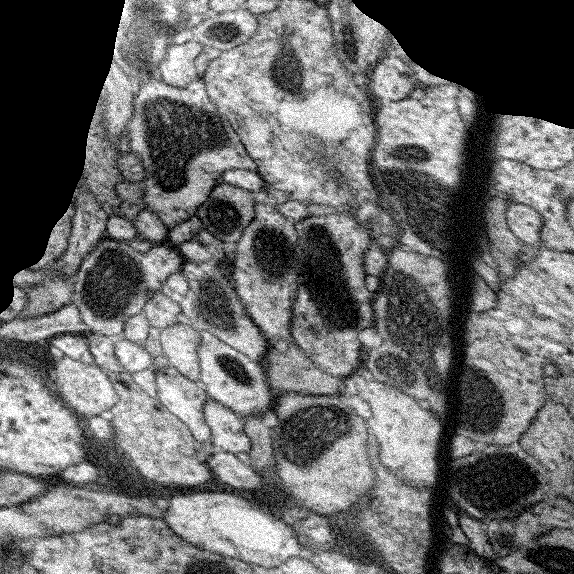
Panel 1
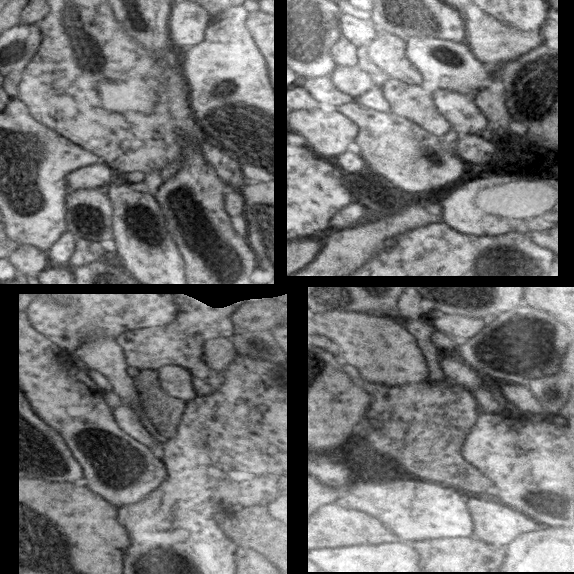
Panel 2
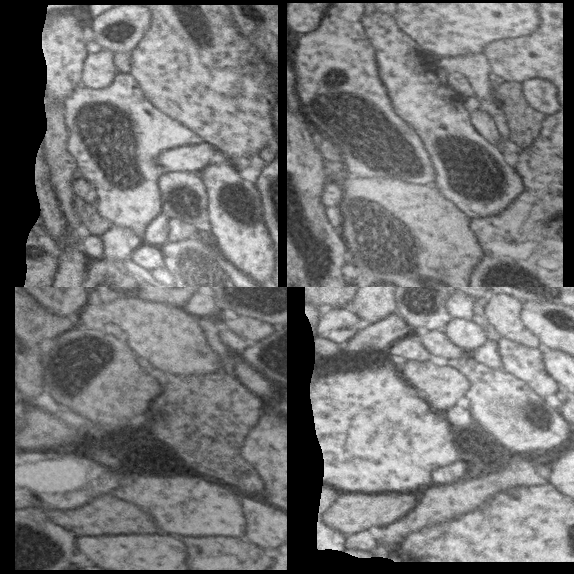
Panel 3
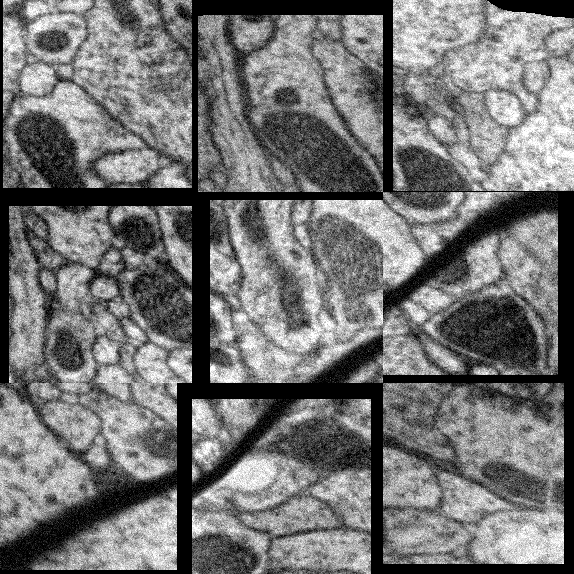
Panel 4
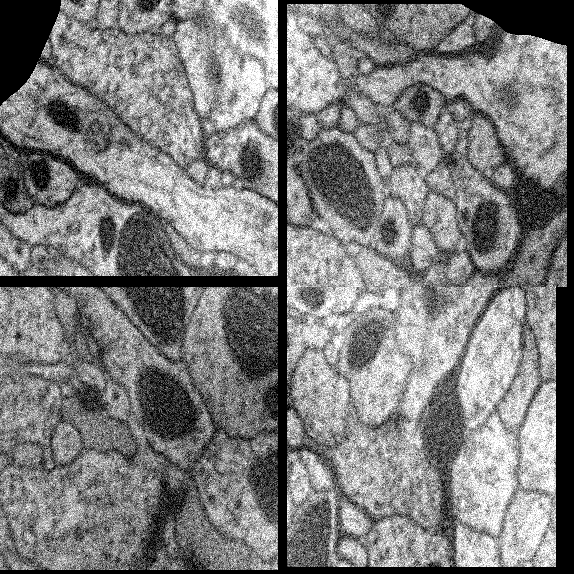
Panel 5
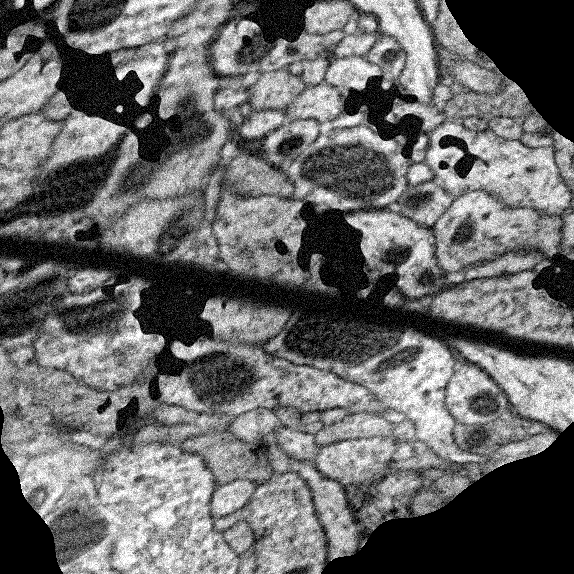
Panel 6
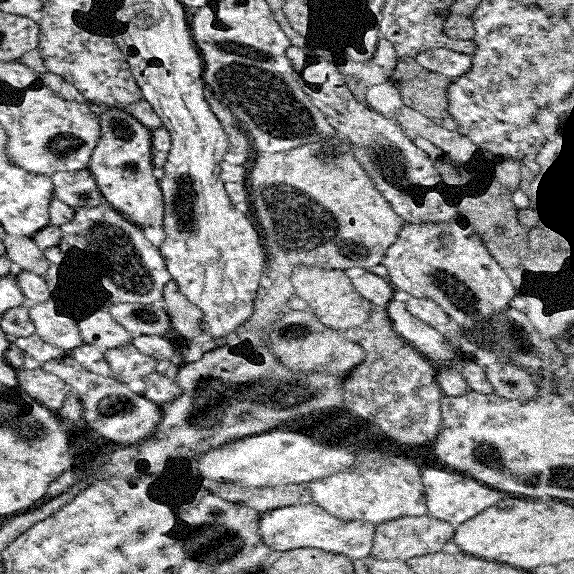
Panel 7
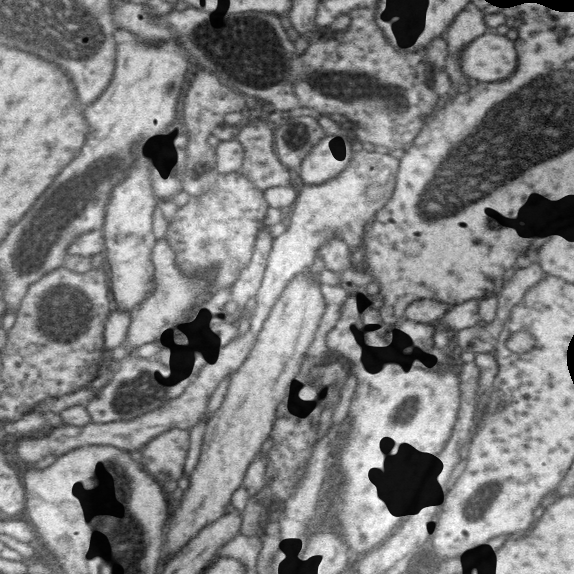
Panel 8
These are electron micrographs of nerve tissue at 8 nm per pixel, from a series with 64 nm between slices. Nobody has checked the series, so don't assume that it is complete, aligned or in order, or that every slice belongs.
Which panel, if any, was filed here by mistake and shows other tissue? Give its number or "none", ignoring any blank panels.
8

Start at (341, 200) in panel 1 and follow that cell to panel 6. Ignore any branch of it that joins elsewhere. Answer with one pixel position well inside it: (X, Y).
(521, 314)

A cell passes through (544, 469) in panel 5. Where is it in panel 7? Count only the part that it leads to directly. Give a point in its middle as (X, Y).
(306, 527)

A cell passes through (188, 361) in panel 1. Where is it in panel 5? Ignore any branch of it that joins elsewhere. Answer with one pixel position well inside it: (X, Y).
(407, 185)

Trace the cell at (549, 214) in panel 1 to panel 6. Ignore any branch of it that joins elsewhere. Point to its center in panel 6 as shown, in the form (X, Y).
(290, 546)

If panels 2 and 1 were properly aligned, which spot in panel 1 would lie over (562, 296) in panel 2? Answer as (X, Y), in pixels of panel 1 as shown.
(558, 458)

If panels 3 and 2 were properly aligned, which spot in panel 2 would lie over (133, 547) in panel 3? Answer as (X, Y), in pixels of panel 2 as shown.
(361, 557)

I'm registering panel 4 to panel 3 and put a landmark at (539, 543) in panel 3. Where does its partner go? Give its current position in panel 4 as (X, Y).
(152, 532)

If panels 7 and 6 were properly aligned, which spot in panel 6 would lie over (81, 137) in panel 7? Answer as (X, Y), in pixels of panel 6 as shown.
(455, 245)

